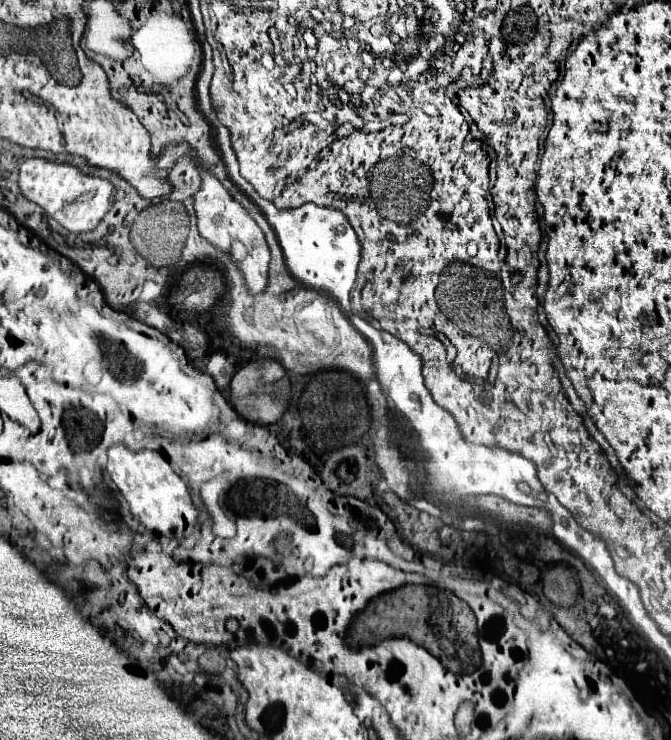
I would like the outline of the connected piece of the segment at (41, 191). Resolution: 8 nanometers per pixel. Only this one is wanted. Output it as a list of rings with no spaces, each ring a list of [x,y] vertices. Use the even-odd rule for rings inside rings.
[[[28,158],[20,166],[18,186],[28,200],[36,202],[48,216],[52,216],[58,224],[62,224],[66,230],[74,234],[88,232],[98,226],[98,222],[106,216],[106,212],[112,206],[112,192],[114,192],[110,180],[84,174],[74,164],[52,162],[46,158]]]

